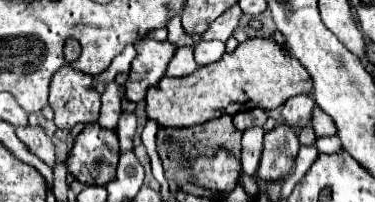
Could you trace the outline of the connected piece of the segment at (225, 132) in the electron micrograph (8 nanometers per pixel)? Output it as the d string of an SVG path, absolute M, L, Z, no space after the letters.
M221 115L221 117L217 117L217 119L211 119L211 121L207 121L207 123L193 125L193 127L161 129L161 131L157 133L157 153L159 153L161 161L163 161L165 177L167 177L171 183L177 181L177 185L183 185L183 183L187 181L189 173L191 173L189 167L183 167L183 165L181 165L181 153L183 153L183 151L187 153L187 157L191 157L191 155L213 155L213 151L215 151L217 147L221 147L221 145L227 147L233 155L239 155L239 151L241 151L241 131L235 129L231 115Z

